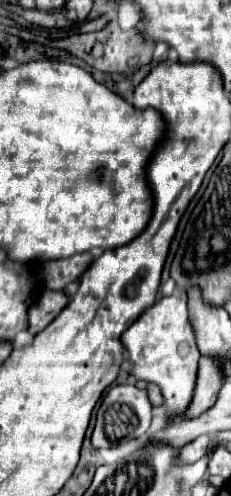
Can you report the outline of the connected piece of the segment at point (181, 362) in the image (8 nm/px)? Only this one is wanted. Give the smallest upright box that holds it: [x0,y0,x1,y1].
[121,288,201,418]

